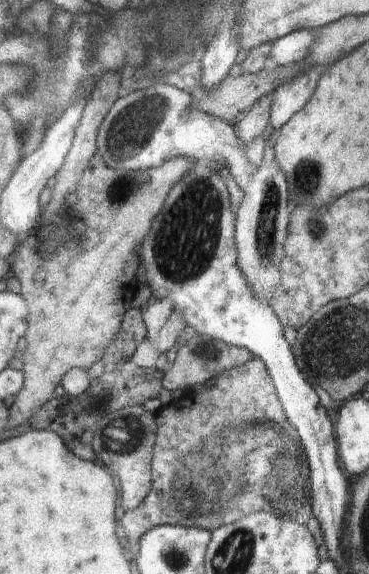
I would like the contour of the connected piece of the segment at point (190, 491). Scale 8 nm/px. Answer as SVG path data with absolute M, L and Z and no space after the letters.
M255 356L253 360L249 360L248 362L245 362L242 366L239 367L233 367L229 370L225 370L221 374L218 374L211 380L207 381L205 384L205 391L201 394L193 395L191 393L191 397L189 397L189 392L187 392L187 395L183 395L183 399L178 399L177 401L171 401L166 406L162 406L161 409L157 410L155 414L157 414L157 431L161 431L161 435L157 435L157 459L153 460L153 473L152 473L152 484L153 484L153 495L147 495L147 497L144 499L143 502L140 503L139 506L136 507L135 510L127 511L125 510L125 515L123 515L123 519L121 519L121 527L125 529L125 536L129 537L130 542L130 549L134 553L136 553L136 543L139 542L139 539L147 533L149 530L153 529L154 527L160 526L160 525L167 525L167 524L173 524L173 525L181 525L183 527L195 527L200 529L209 529L209 531L217 531L217 528L225 527L225 524L235 523L239 519L243 519L245 515L253 515L253 511L266 511L271 512L275 514L276 516L281 516L283 519L287 518L289 520L295 520L297 523L300 523L301 525L307 526L308 523L313 519L314 515L312 512L312 484L311 484L311 471L309 469L308 464L308 455L306 454L305 448L303 447L300 435L298 434L298 431L296 430L296 427L293 427L292 423L289 423L289 420L286 418L286 413L284 412L283 406L281 405L280 399L277 395L276 387L274 386L272 376L269 375L269 372L267 371L267 368L265 367L265 364L263 361L261 361L261 358L259 356Z

